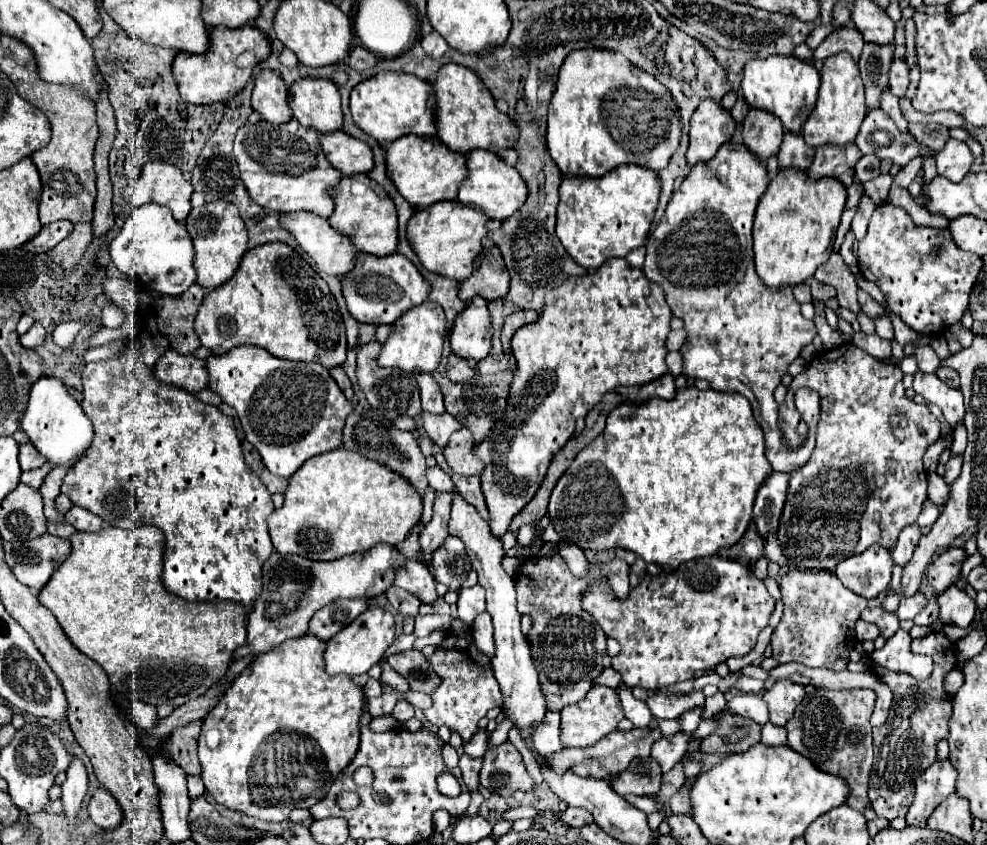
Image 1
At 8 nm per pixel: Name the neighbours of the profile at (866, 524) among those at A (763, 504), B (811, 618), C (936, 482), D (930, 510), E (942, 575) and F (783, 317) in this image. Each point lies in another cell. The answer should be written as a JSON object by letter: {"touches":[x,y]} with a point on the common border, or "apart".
{"A":{"touches":[784,505]},"B":{"touches":[811,568]},"C":{"touches":[926,487]},"D":{"touches":[920,511]},"E":"apart","F":{"touches":[815,434]}}

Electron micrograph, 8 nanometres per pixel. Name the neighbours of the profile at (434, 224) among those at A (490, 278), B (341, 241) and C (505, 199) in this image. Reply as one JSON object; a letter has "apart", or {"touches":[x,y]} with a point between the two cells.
{"A":{"touches":[473,266]},"B":"apart","C":{"touches":[473,207]}}

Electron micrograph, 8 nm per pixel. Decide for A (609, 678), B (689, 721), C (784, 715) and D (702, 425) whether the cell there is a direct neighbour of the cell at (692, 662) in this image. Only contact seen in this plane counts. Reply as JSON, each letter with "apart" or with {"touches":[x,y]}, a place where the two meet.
{"A":{"touches":[618,672]},"B":"apart","C":"apart","D":{"touches":[689,560]}}

